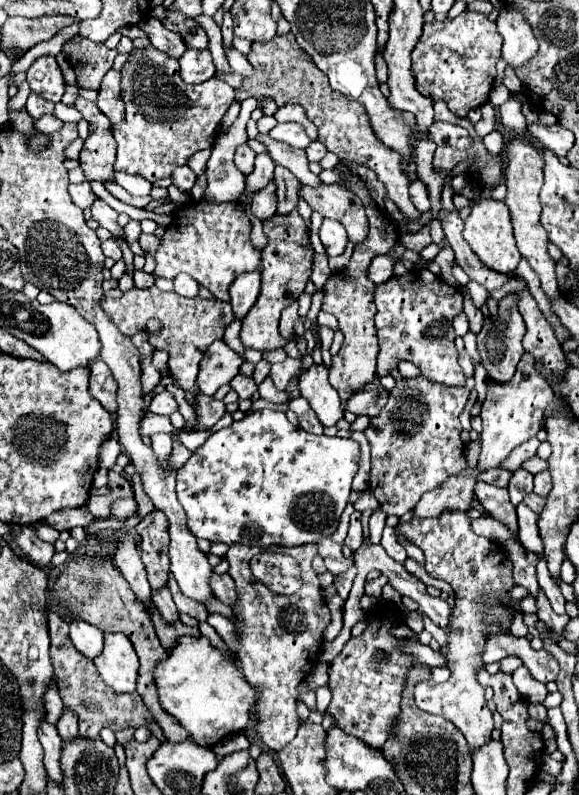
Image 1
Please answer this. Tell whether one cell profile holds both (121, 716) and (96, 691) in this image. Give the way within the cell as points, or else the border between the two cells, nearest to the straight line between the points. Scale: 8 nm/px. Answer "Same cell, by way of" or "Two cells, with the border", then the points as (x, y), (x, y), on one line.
Same cell, by way of (105, 707)

